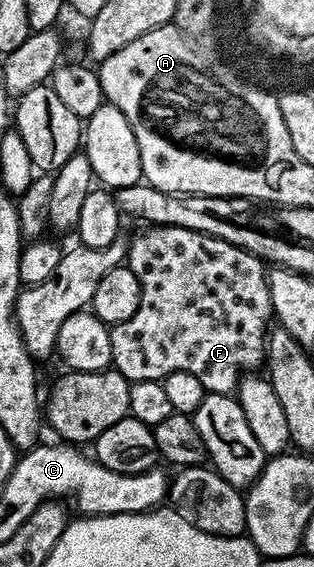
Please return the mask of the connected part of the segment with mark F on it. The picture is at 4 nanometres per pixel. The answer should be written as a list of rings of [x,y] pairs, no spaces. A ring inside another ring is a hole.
[[[149,226],[144,230],[146,232],[139,233],[133,241],[130,239],[127,244],[127,266],[135,274],[135,278],[139,278],[141,297],[139,298],[139,310],[135,314],[131,314],[131,318],[127,318],[127,322],[119,322],[109,328],[111,354],[113,355],[112,367],[130,382],[135,380],[164,381],[167,374],[186,372],[195,374],[195,378],[199,378],[199,382],[203,382],[206,393],[214,392],[224,396],[236,393],[242,375],[252,373],[254,370],[260,369],[257,368],[260,364],[262,367],[266,363],[267,337],[271,331],[271,321],[274,319],[266,265],[257,256],[244,252],[239,246],[235,246],[231,242],[223,242],[219,238],[202,232],[175,226]]]

